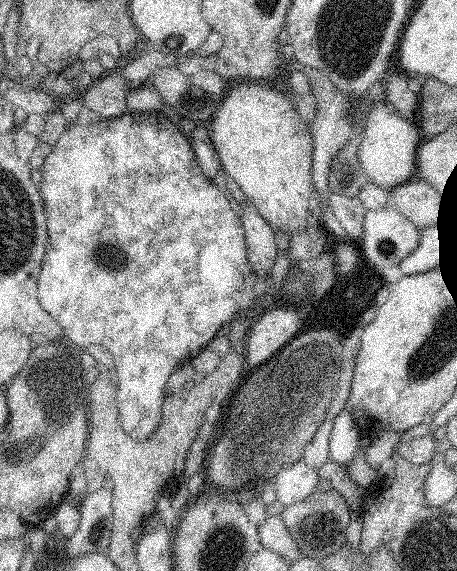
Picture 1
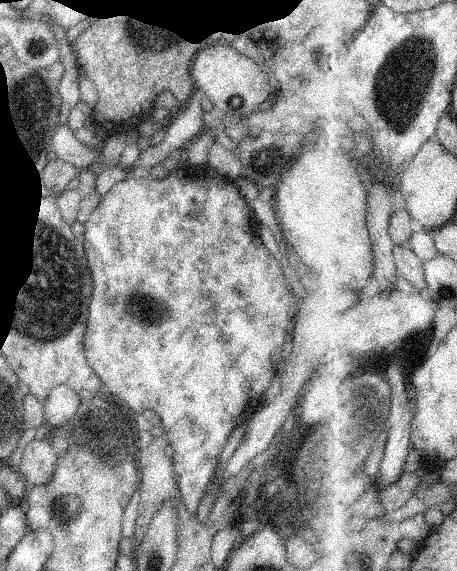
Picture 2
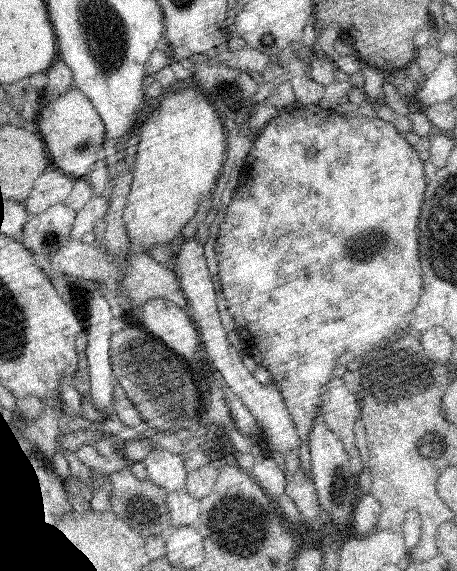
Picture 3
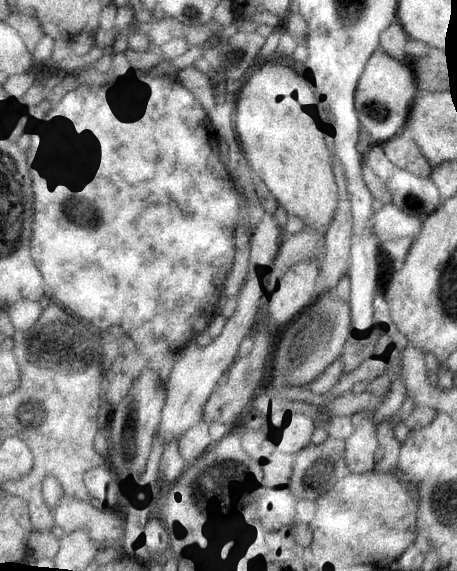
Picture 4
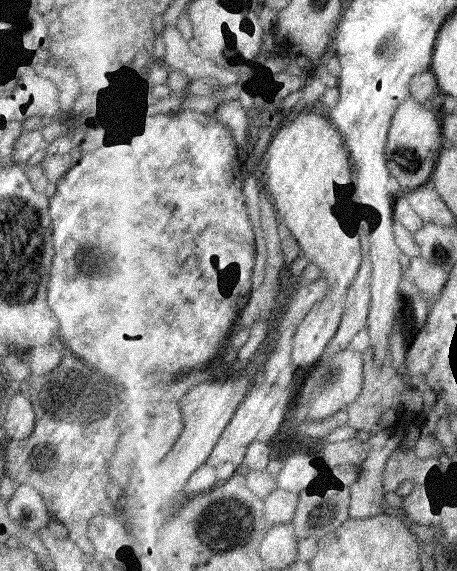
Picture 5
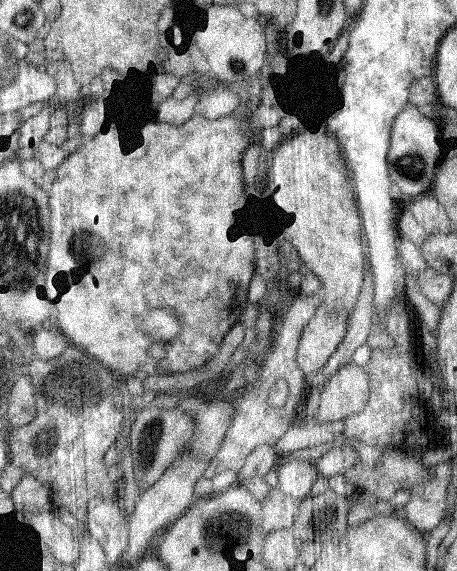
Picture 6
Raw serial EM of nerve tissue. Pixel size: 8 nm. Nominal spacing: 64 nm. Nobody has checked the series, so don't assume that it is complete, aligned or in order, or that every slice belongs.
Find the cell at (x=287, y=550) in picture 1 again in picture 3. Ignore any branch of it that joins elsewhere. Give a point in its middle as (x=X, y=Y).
(x=184, y=512)

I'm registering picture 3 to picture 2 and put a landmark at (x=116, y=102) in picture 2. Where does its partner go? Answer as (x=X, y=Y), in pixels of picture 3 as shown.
(x=392, y=44)

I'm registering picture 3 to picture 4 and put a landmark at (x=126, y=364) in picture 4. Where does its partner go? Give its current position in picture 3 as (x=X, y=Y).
(x=334, y=392)

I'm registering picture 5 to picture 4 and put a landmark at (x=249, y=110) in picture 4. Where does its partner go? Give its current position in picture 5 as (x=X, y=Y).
(x=276, y=153)

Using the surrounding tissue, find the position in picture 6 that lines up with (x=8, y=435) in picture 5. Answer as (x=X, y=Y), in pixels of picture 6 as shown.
(x=7, y=424)

